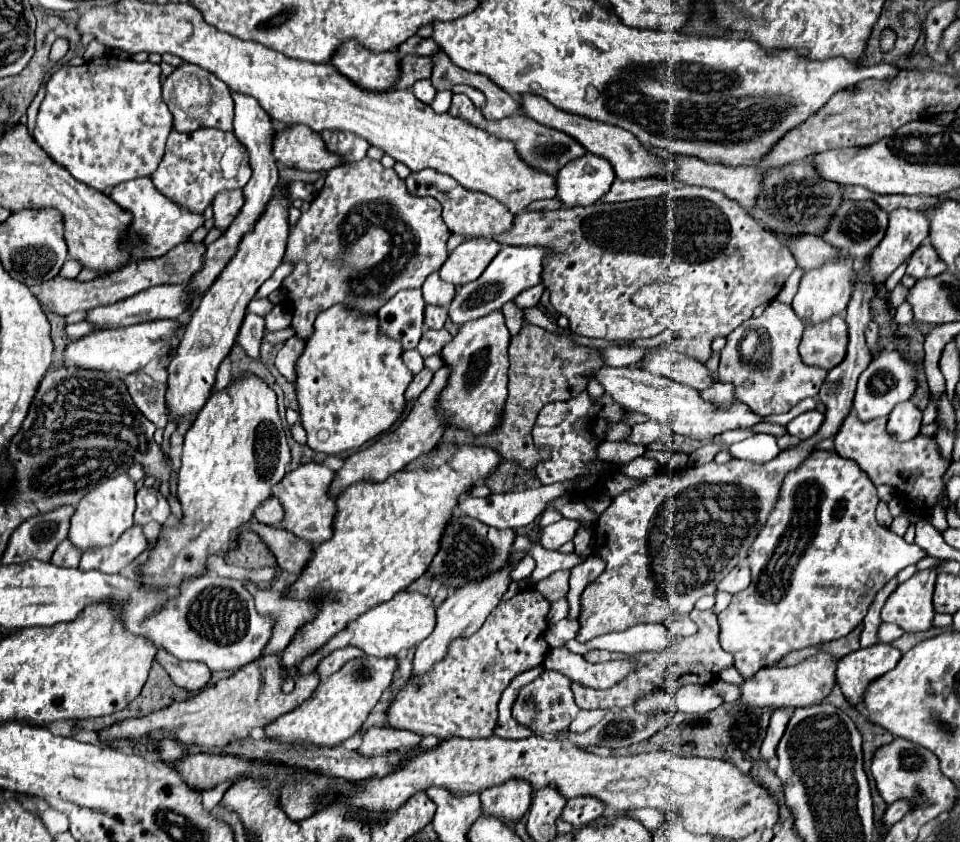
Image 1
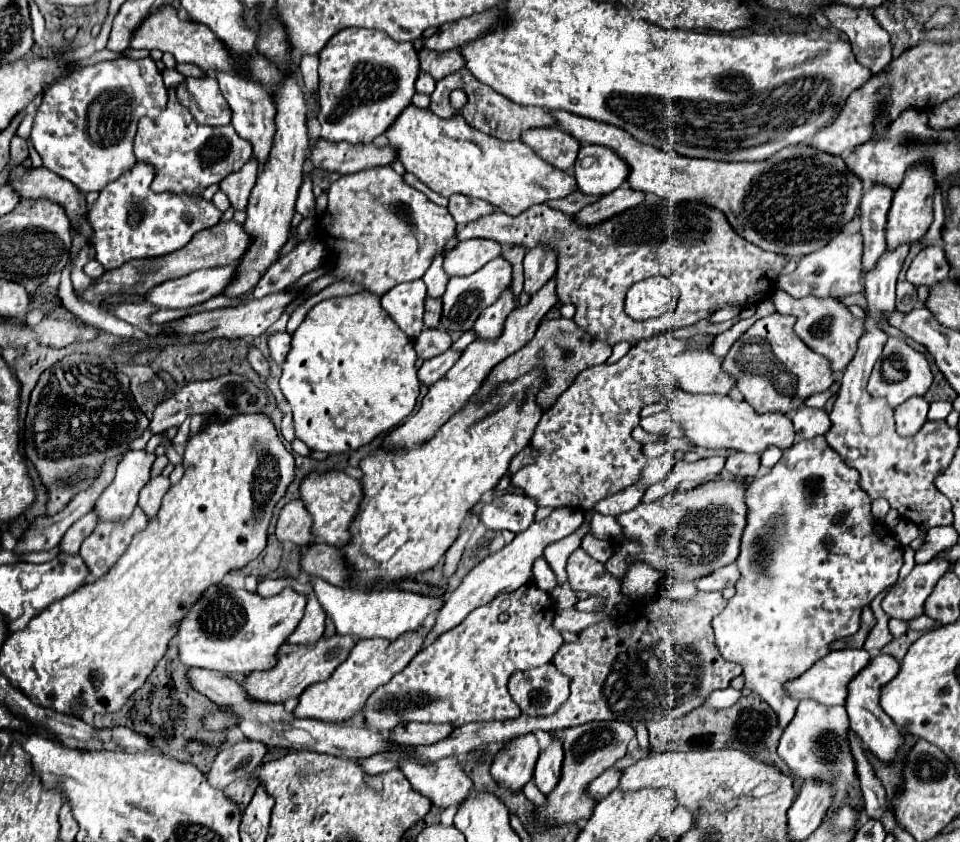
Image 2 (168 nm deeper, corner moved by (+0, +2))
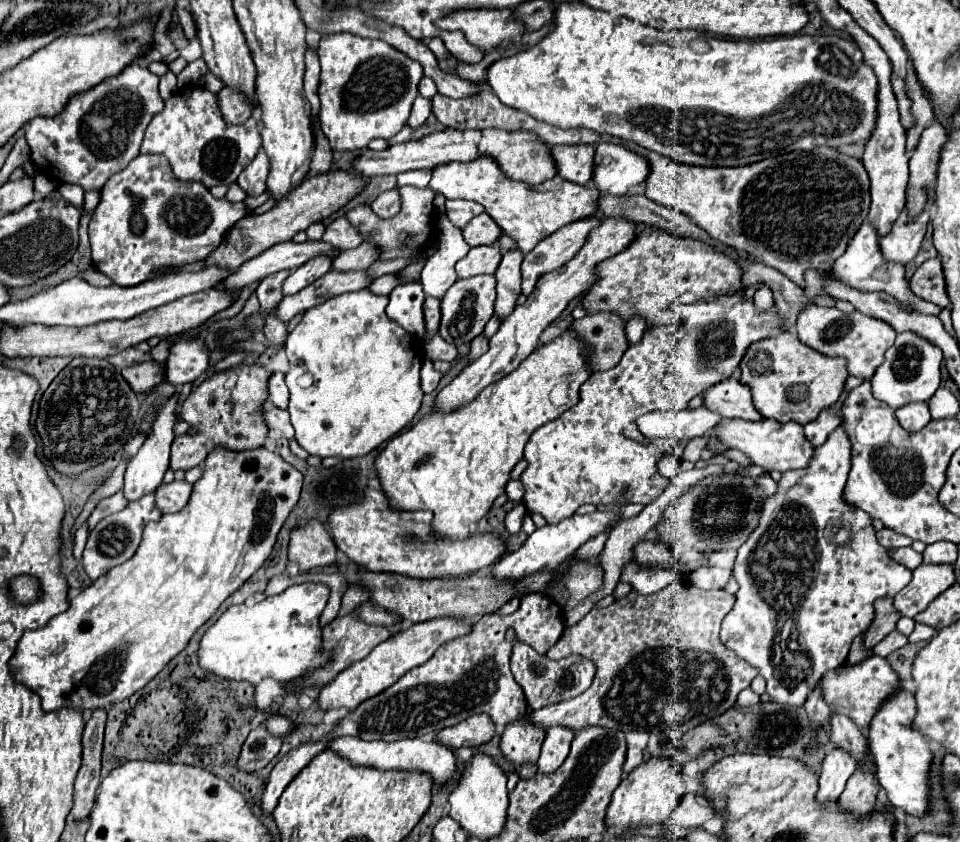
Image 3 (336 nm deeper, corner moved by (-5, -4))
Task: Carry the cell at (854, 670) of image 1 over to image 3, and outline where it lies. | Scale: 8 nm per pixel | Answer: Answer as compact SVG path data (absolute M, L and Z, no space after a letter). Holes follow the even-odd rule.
M901 690L887 704L881 706L877 718L873 718L867 728L871 754L877 766L877 780L883 786L887 800L911 816L925 816L929 812L929 770L933 762L933 752L925 736L913 728L917 708L911 692Z

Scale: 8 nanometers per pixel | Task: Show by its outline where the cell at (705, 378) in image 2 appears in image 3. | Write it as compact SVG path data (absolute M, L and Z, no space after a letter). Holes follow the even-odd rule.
M735 378L715 384L711 390L705 390L705 406L719 412L723 418L741 418L741 420L763 420L751 402L751 392Z

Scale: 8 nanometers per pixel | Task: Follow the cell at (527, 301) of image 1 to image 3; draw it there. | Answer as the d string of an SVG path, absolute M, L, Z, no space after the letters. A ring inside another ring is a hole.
M587 218L567 224L549 238L541 240L529 254L525 254L525 260L521 264L521 294L529 296L543 274L553 272L561 268L567 260L571 260L585 242L585 236L597 226L597 222L597 218Z

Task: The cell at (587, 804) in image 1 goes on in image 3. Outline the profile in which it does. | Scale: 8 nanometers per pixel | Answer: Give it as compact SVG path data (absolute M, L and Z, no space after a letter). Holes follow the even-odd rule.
M631 746L629 750L627 750L627 762L625 762L625 766L623 766L623 772L625 774L629 774L633 768L637 768L641 762L643 762L643 750L641 748L637 748L637 746Z

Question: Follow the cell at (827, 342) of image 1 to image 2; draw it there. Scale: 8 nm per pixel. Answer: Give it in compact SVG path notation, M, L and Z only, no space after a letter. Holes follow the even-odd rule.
M776 290L772 296L772 304L780 314L792 314L796 316L796 334L802 338L804 344L808 344L814 352L826 356L830 360L830 368L834 372L840 372L848 366L848 362L854 358L858 348L858 338L864 332L864 320L856 320L850 310L836 302L834 298L790 298L784 290Z

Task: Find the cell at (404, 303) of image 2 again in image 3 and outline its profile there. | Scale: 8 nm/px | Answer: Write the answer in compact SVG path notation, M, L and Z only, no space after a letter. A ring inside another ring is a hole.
M419 282L401 284L389 294L387 316L397 324L401 324L409 334L421 336L425 332L423 300L425 300L425 294Z

